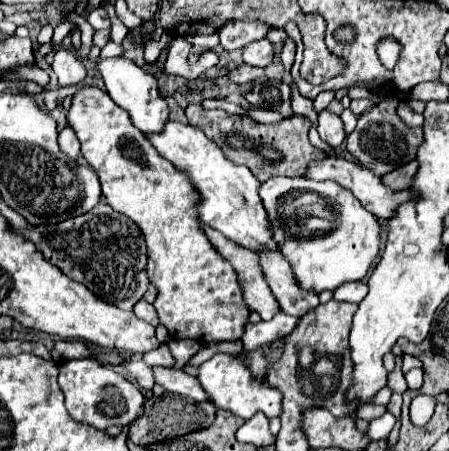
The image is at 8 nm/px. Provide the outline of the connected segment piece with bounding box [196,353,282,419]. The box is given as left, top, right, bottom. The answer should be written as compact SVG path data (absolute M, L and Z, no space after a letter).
M220 353L220 355L214 355L212 359L204 361L202 365L198 365L196 379L216 409L226 409L242 419L250 419L258 411L262 411L266 417L278 417L282 395L278 391L270 389L264 381L252 379L250 371L232 355Z

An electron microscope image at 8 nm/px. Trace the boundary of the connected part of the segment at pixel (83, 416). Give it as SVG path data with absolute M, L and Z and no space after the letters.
M72 359L60 363L58 383L66 397L66 411L70 413L70 417L80 423L98 427L102 431L108 429L110 425L132 423L140 415L144 405L144 395L134 383L130 383L114 369L104 367L96 359Z

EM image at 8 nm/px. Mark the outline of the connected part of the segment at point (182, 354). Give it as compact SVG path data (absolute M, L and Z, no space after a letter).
M180 339L180 341L168 341L168 347L172 351L172 357L176 359L176 367L182 367L188 363L192 355L196 355L198 345L192 339Z

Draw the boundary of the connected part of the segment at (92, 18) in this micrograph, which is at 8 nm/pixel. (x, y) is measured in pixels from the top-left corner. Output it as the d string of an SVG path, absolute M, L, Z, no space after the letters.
M102 7L94 9L94 11L88 15L88 23L90 23L94 29L110 29L108 13L106 13Z

